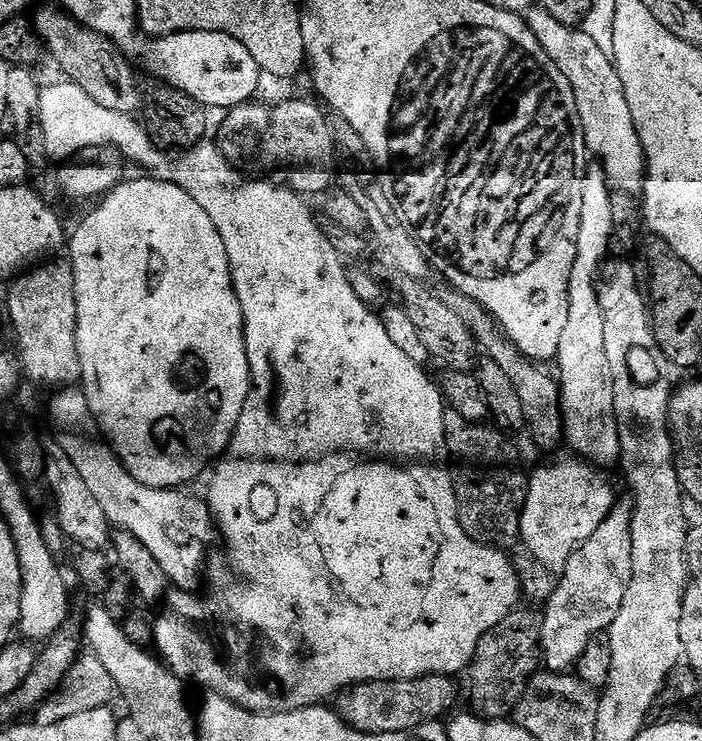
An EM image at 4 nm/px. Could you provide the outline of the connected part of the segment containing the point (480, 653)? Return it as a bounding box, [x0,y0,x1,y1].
[466,610,542,720]

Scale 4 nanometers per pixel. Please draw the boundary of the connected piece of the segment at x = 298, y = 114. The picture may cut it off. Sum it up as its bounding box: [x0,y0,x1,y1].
[220,98,334,193]

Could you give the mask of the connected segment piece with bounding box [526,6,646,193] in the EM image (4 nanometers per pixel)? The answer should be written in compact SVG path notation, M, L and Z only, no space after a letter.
M543 6L530 8L526 19L539 45L570 82L580 124L583 126L584 142L589 153L603 164L609 185L617 193L639 193L644 187L646 175L644 147L638 138L638 130L634 126L633 115L630 114L630 106L622 89L622 80L611 55L602 50L582 28L563 26Z

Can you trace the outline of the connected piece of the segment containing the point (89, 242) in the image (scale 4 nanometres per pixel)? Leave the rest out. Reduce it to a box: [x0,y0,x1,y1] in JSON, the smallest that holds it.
[70,178,252,488]

